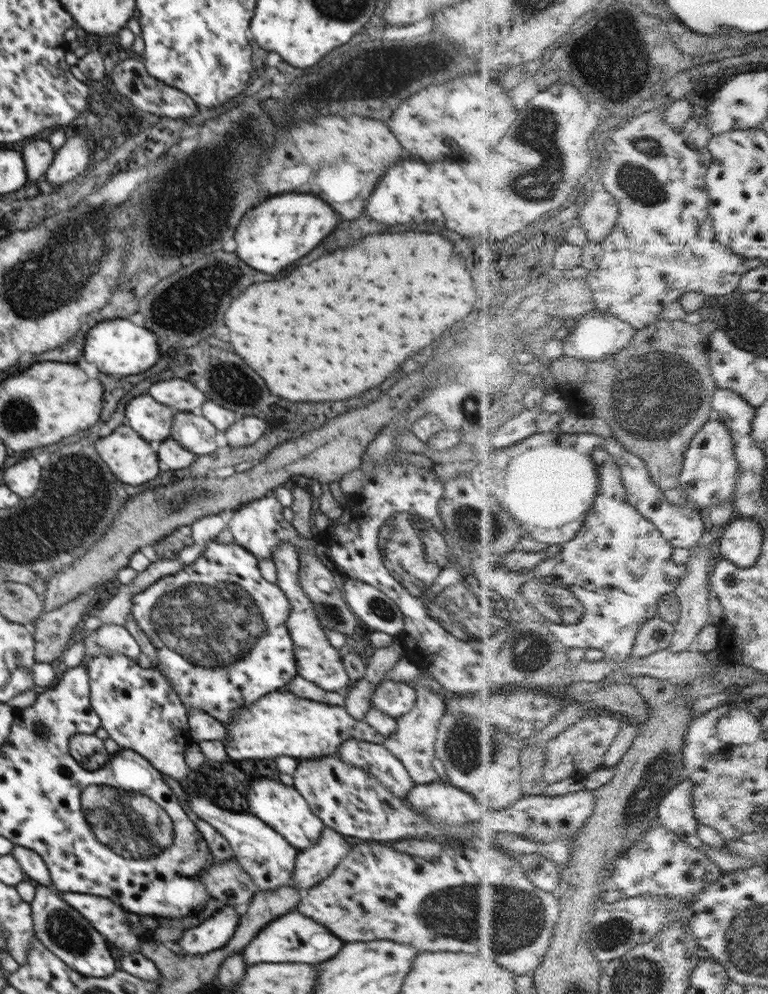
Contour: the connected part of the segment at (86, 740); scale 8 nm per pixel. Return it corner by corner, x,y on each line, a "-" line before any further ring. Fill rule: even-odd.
76,733
70,737
69,752
71,756
88,770
99,769
108,763
110,754
104,746
104,739
95,734

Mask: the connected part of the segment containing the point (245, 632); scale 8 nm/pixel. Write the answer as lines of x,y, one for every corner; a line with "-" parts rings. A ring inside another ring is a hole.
216,538
206,543
206,549
198,556
196,561
191,564
184,565
176,574
164,576
160,580
156,580
154,584
150,584
144,592
138,592
131,600
131,614
138,622
138,627
151,640
151,644
155,647
157,658
159,661
158,670
167,679
170,687
177,693
182,704
194,710
202,710
206,714
210,714
212,718
216,718
223,725
232,722
234,712
242,710
248,704
254,704
256,700
267,696
269,693
285,689
289,683
297,676
296,664
293,656
293,641
286,627
288,619
290,602
286,598
286,594
280,590
278,584
272,584
268,580
264,580
259,569
258,559
252,556
246,548
238,546
236,543
226,544
216,541

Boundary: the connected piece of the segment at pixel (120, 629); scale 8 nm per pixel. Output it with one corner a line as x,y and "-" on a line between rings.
106,624
91,632
91,634
84,642
86,647
84,658
91,658
99,652
114,652
138,661
141,649
125,626

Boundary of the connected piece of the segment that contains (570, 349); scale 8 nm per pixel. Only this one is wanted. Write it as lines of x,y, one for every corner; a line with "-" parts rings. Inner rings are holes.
596,308
579,319
570,336
567,336
565,340
565,351
568,356
576,356
577,359
602,360
606,358
606,355
616,356
637,334
637,328
622,320
618,315

